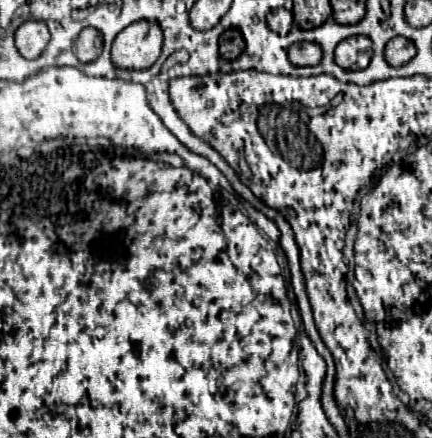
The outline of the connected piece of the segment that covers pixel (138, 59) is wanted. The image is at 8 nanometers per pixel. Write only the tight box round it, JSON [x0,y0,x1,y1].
[112,22,162,70]

